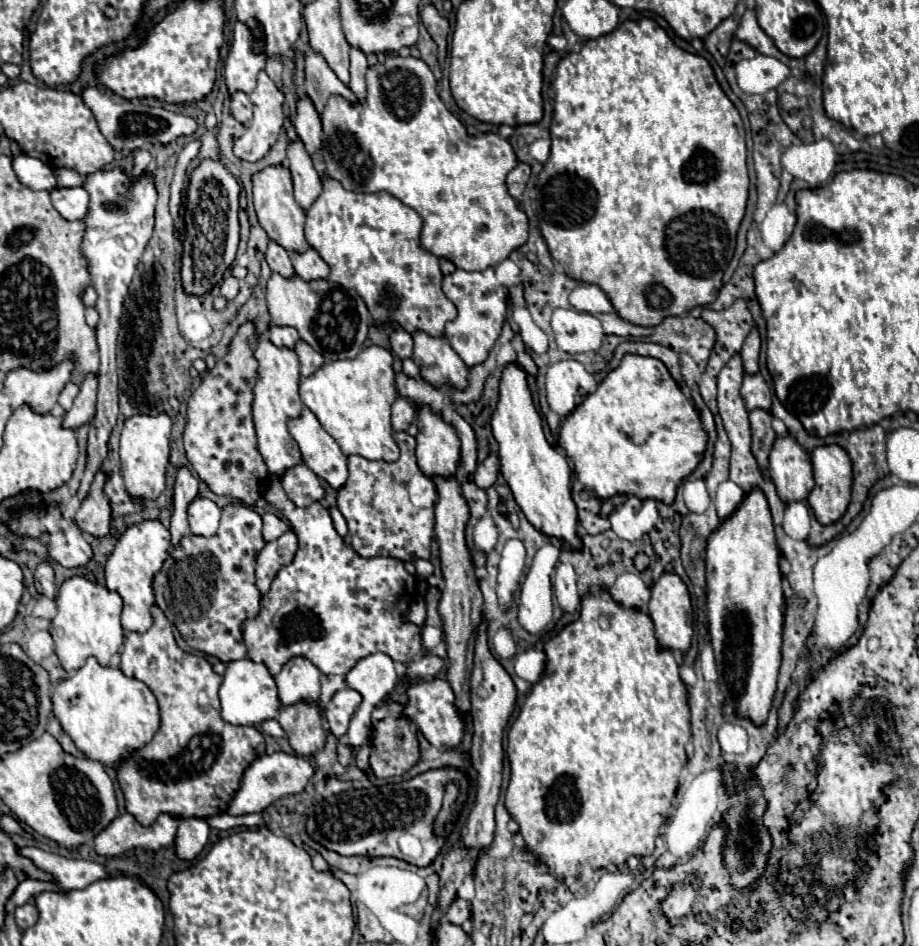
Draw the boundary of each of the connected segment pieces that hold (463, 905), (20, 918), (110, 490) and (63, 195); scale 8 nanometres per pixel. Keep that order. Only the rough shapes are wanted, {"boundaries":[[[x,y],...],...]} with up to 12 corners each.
{"boundaries":[[[455,897],[449,905],[447,919],[463,925],[469,919],[467,901]],[[33,903],[15,909],[19,929],[35,925],[39,913]],[[119,471],[107,475],[105,495],[111,503],[129,499]],[[83,187],[55,189],[55,209],[67,221],[89,213]]]}

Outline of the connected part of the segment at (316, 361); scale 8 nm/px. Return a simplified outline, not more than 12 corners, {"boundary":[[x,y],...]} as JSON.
{"boundary":[[305,341],[297,343],[301,375],[311,377],[323,359]]}

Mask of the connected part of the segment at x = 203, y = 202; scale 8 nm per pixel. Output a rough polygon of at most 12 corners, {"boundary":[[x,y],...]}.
{"boundary":[[189,173],[181,285],[205,297],[239,245],[237,179]]}

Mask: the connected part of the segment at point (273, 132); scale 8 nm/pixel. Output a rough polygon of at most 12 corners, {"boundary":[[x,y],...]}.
{"boundary":[[267,77],[249,93],[253,119],[235,155],[261,161],[283,131],[283,93]]}

